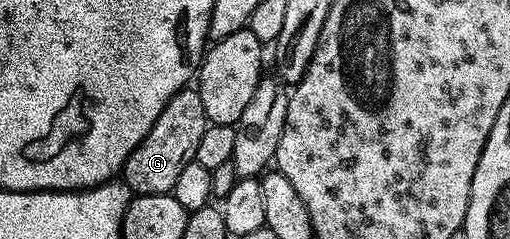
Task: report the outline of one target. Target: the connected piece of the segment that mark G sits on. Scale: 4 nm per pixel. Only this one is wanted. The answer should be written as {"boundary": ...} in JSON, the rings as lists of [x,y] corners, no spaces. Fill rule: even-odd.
{"boundary":[[[186,88],[171,96],[167,108],[159,112],[159,120],[155,120],[151,132],[143,136],[135,152],[131,152],[125,161],[123,180],[134,195],[170,193],[182,175],[183,168],[195,161],[206,125],[203,100],[197,88]]]}

